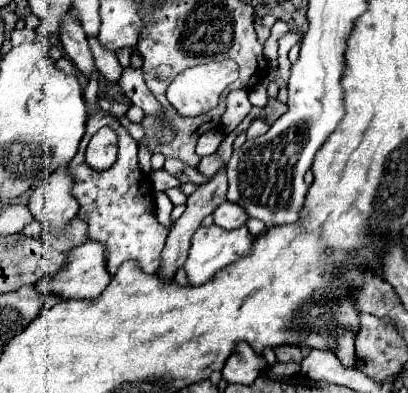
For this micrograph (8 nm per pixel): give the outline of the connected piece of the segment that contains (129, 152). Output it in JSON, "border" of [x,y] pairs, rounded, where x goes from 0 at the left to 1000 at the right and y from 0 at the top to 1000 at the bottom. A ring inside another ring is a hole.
{"border":[[[240,280],[216,300],[211,316],[211,341],[191,372],[186,397],[176,402],[176,417],[167,422],[167,438],[181,448],[181,473],[176,473],[176,499],[196,514],[196,539],[191,550],[216,565],[216,590],[225,611],[245,611],[265,631],[265,687],[279,697],[299,667],[309,662],[338,662],[343,682],[358,697],[377,697],[392,677],[392,641],[402,631],[412,580],[397,575],[377,555],[377,483],[368,448],[348,443],[338,433],[338,407],[333,407],[338,366],[333,356],[309,336],[309,326],[275,295],[255,290]],[[250,321],[270,321],[289,341],[289,402],[284,412],[245,438],[225,433],[206,412],[206,387],[230,346],[235,331]]]}

